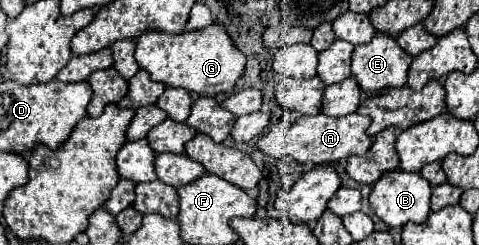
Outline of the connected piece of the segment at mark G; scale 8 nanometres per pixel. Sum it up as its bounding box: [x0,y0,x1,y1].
[136,23,246,97]

